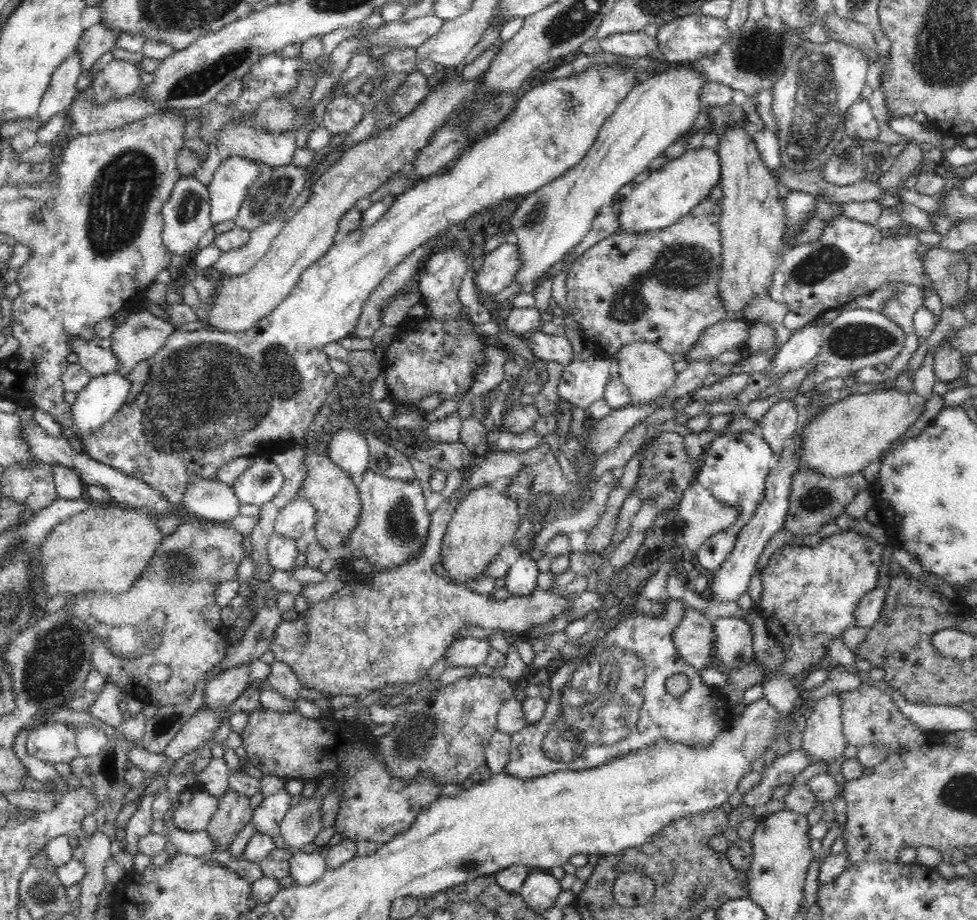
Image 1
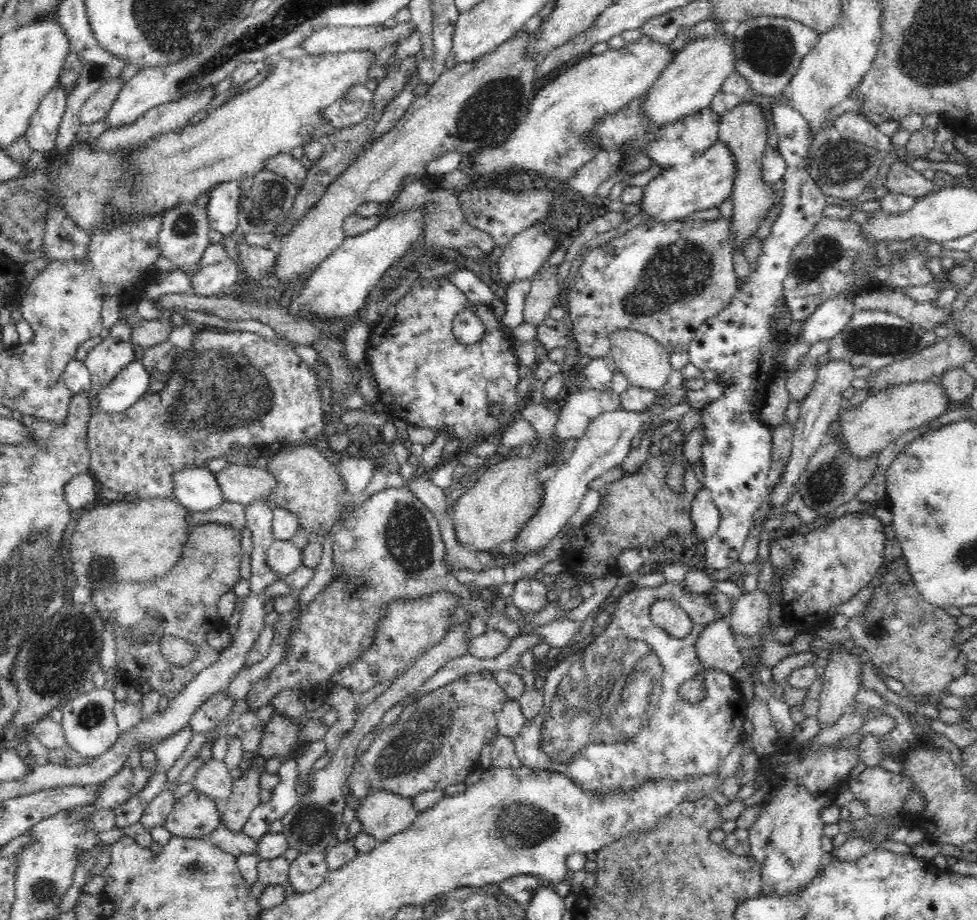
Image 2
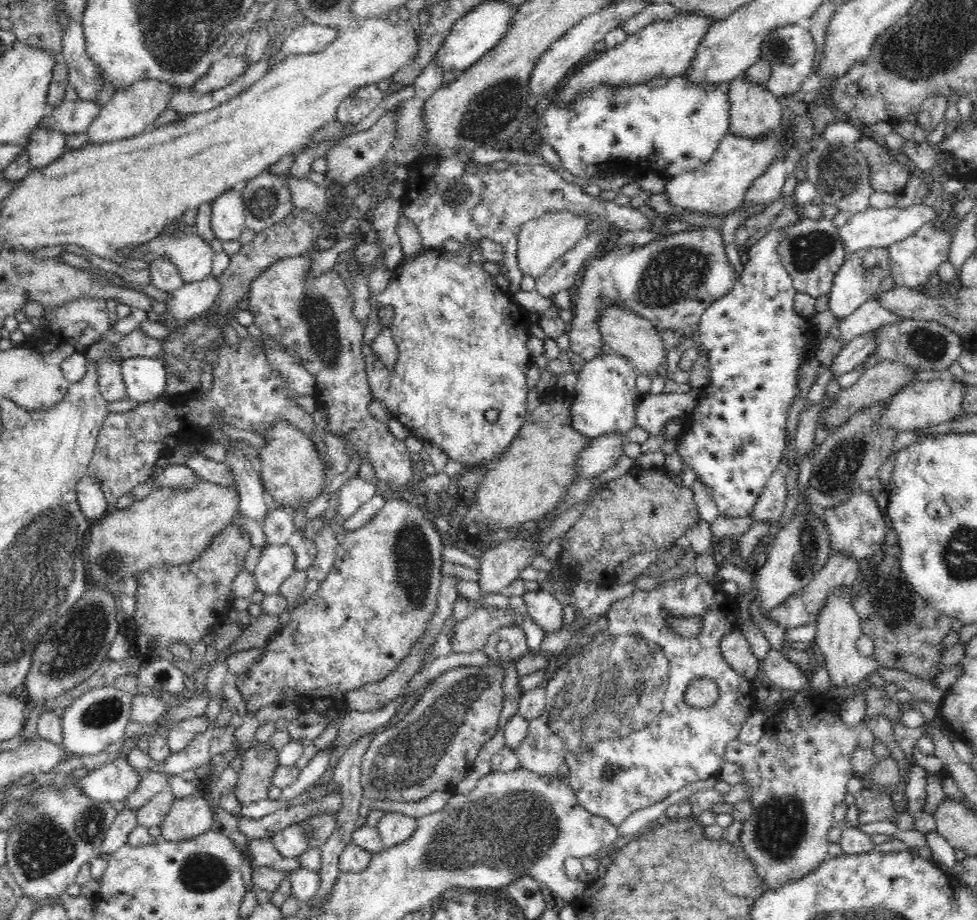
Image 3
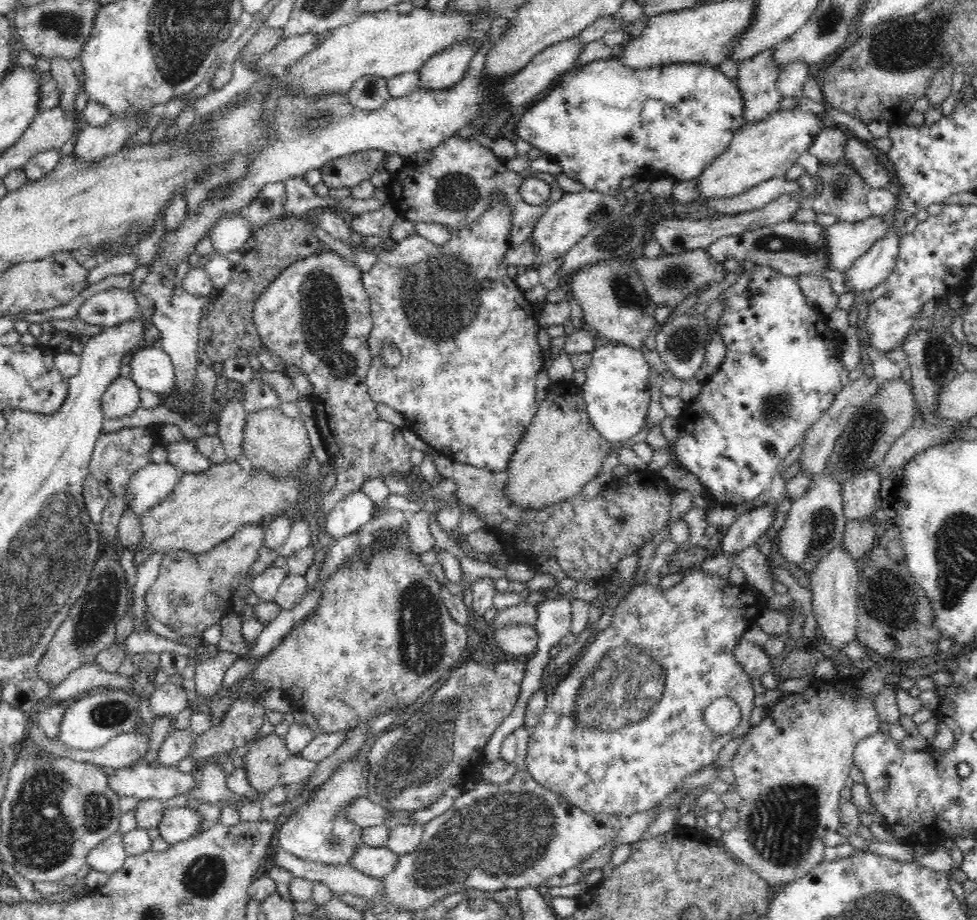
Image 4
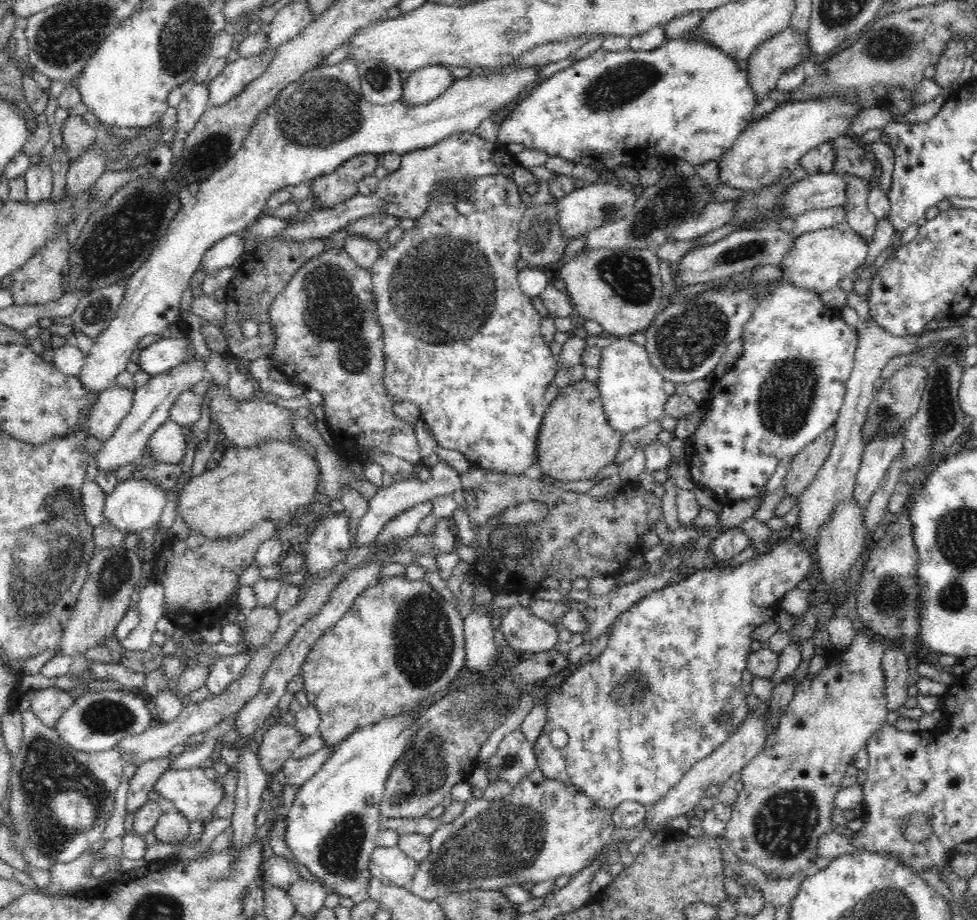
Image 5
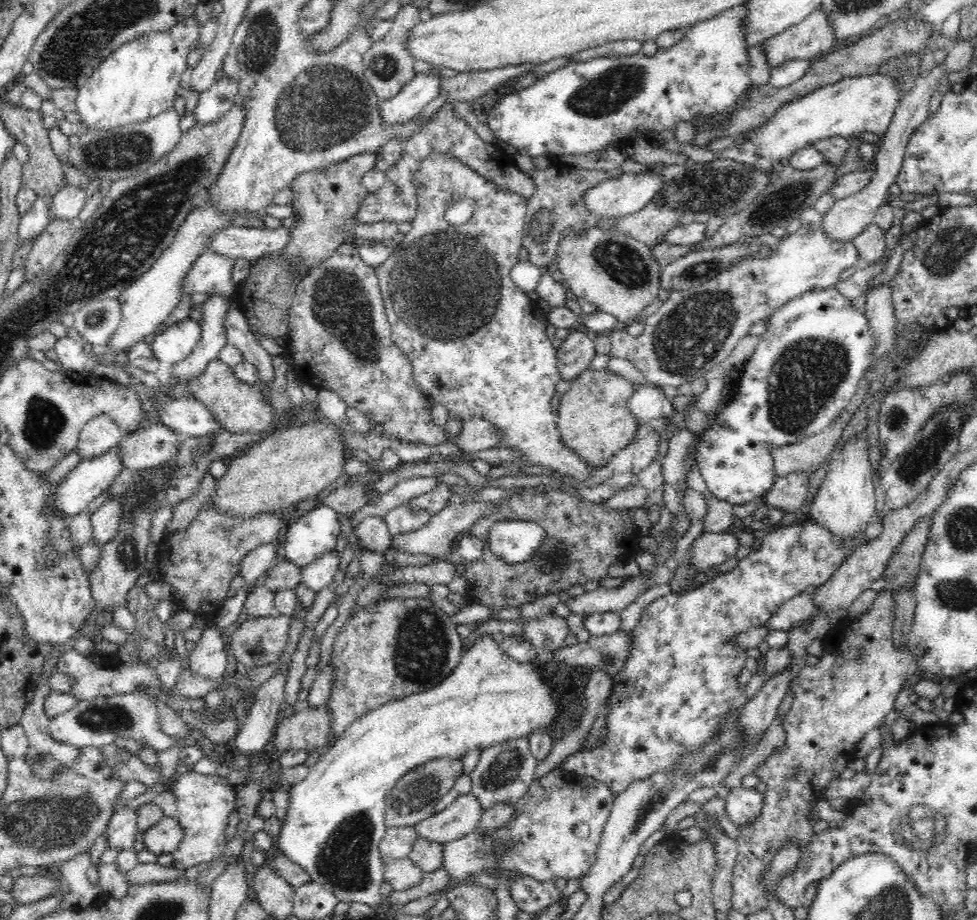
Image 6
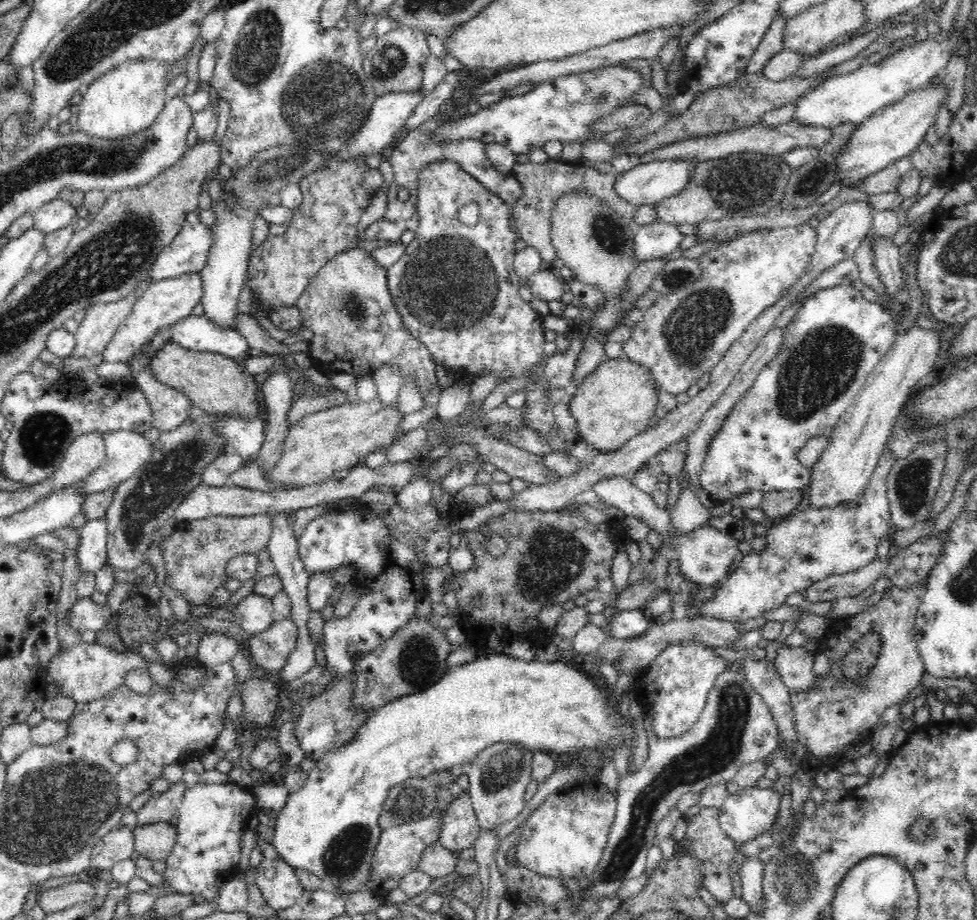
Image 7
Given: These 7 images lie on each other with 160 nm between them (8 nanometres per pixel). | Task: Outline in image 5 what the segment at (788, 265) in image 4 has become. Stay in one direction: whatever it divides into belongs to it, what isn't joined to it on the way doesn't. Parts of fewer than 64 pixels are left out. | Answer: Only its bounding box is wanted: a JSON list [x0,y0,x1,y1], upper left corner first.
[672,226,796,289]

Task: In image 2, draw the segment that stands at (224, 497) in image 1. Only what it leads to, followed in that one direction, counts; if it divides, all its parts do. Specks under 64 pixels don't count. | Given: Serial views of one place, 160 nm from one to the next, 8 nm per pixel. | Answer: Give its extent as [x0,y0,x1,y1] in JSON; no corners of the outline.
[173,467,223,512]

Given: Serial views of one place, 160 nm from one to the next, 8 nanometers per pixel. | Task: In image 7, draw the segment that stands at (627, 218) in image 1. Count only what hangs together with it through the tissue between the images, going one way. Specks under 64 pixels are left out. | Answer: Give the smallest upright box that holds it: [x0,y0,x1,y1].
[793,30,958,128]

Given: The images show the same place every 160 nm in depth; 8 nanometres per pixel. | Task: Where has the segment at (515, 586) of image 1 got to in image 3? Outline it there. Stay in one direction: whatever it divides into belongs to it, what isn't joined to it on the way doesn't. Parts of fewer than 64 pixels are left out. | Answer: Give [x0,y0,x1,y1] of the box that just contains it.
[522,587,563,634]

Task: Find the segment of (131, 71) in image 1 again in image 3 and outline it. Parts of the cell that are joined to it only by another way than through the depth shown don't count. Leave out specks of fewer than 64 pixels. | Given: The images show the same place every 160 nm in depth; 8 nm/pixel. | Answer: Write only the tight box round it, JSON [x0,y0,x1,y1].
[41,100,100,136]

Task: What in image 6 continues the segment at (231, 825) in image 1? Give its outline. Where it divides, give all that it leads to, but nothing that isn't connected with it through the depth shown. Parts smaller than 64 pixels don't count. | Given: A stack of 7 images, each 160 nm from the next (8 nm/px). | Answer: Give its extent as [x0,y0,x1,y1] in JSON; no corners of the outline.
[274,704,332,755]

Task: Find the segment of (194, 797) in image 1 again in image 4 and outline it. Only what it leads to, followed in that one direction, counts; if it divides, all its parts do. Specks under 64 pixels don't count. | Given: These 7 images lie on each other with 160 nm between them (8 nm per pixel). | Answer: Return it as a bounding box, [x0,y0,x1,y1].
[158,806,203,844]

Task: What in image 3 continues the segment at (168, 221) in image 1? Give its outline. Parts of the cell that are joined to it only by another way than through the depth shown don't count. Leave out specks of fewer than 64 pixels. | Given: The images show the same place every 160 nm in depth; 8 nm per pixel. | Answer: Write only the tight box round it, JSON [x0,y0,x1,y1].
[136,221,213,282]

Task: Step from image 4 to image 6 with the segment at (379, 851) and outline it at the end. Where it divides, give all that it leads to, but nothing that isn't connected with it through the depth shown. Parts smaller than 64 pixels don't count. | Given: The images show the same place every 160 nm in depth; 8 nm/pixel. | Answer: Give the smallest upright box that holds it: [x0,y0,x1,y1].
[383,856,425,891]

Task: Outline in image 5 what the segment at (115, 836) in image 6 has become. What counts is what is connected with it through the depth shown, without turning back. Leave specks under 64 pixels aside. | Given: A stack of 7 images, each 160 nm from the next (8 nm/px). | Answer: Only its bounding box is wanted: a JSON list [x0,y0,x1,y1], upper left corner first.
[127,756,171,816]

